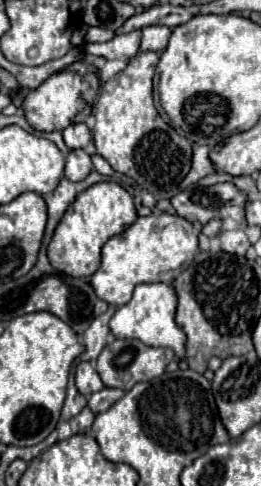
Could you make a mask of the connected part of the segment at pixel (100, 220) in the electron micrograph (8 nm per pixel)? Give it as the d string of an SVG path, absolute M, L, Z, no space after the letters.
M98 182L76 196L70 208L64 212L60 224L48 246L50 264L68 276L92 276L100 266L102 246L116 234L124 232L136 222L136 206L132 196L116 182Z

